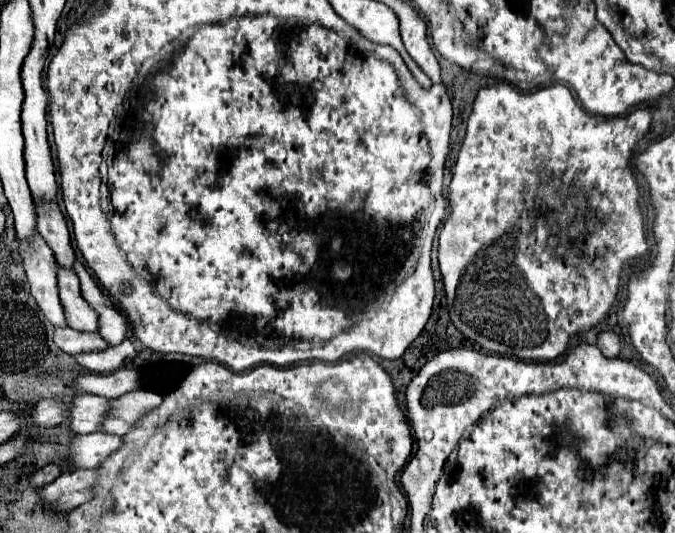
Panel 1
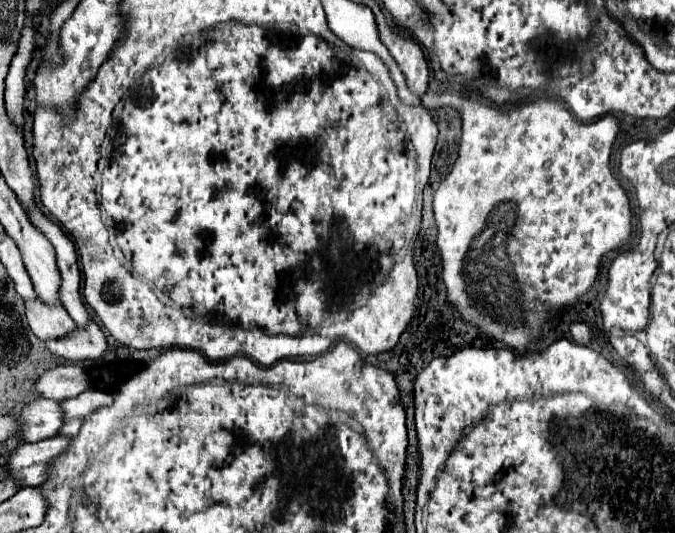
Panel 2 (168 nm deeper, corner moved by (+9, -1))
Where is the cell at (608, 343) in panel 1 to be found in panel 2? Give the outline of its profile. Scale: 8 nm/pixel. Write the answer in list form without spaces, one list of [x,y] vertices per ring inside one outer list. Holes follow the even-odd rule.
[[[578,321],[570,323],[570,333],[572,333],[572,339],[576,343],[588,345],[588,341],[590,341],[590,327],[586,323],[578,323]]]

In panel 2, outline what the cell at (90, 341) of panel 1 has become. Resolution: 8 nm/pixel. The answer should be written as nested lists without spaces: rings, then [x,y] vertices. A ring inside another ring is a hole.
[[[24,299],[24,307],[30,329],[42,341],[68,335],[70,331],[76,329],[76,323],[60,303],[48,305],[42,299]]]

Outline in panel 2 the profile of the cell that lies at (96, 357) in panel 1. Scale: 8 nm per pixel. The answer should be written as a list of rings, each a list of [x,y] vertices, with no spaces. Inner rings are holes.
[[[90,319],[84,327],[76,327],[70,335],[58,337],[58,339],[48,339],[46,347],[54,353],[60,355],[68,361],[78,361],[78,359],[98,359],[106,351],[106,337],[102,329]]]

